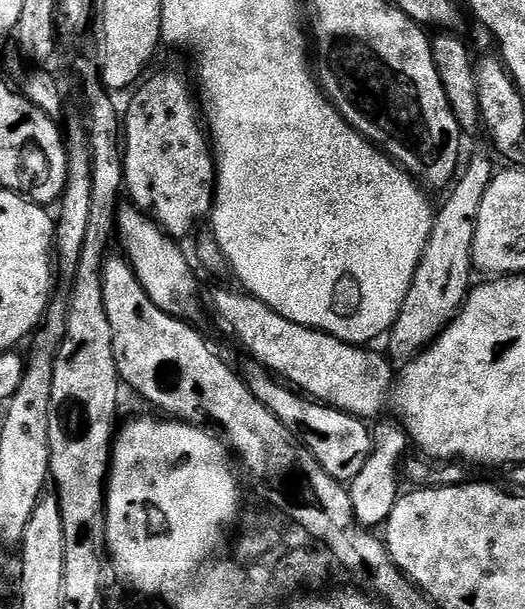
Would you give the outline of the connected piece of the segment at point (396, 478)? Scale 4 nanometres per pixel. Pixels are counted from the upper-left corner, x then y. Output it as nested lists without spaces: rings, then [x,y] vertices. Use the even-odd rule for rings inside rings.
[[[377,422],[372,431],[372,455],[366,461],[362,473],[354,477],[350,484],[352,493],[352,504],[356,521],[361,527],[376,529],[376,526],[387,524],[390,513],[394,509],[396,500],[402,494],[400,488],[400,475],[402,479],[402,463],[400,467],[400,455],[404,455],[410,448],[410,436],[399,422],[380,423]]]

